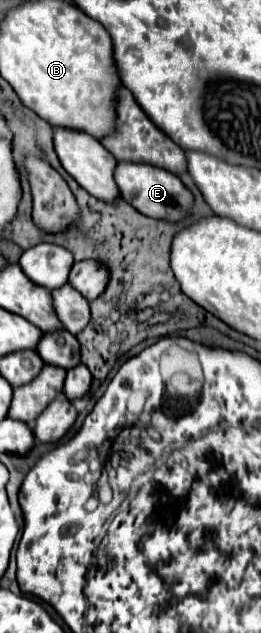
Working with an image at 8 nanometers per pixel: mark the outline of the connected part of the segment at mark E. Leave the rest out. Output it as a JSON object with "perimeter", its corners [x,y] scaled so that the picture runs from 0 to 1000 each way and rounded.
{"perimeter":[[[452,254],[437,267],[437,286],[460,299],[460,308],[483,321],[567,343],[644,343],[644,349],[682,349],[720,340],[736,327],[736,305],[697,292],[697,286],[613,264],[567,258],[506,258],[506,254]]]}

